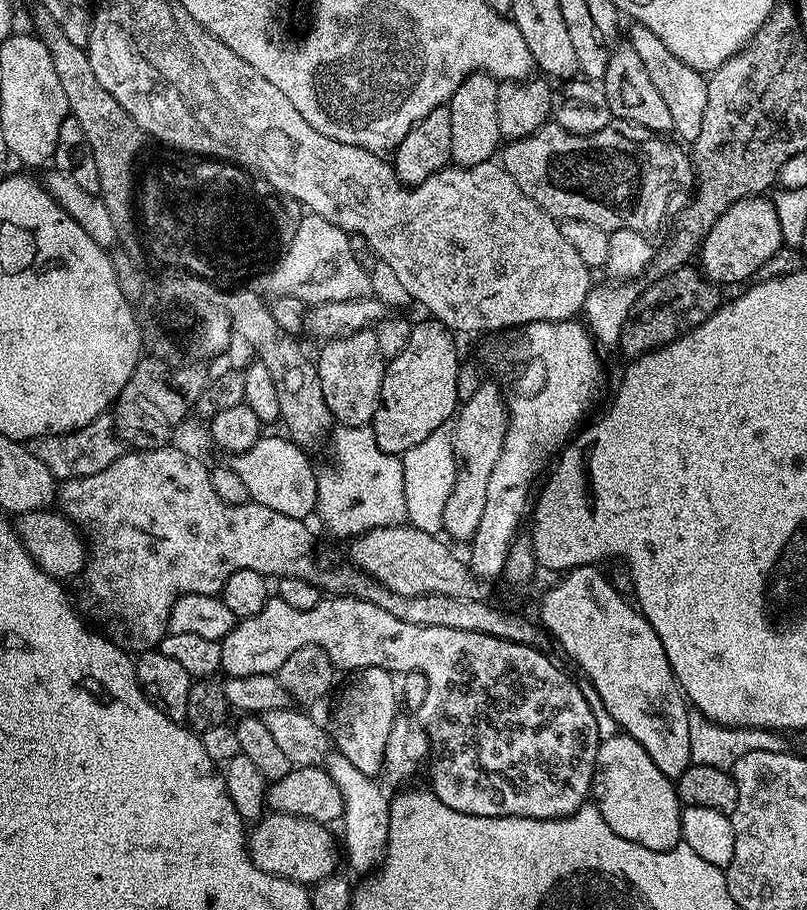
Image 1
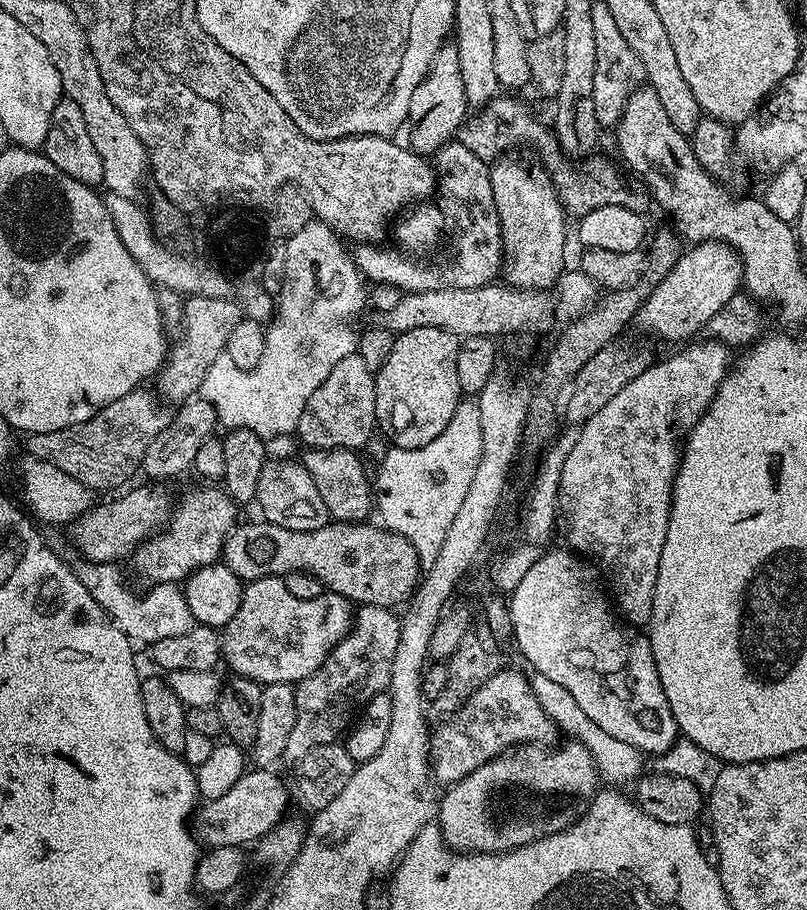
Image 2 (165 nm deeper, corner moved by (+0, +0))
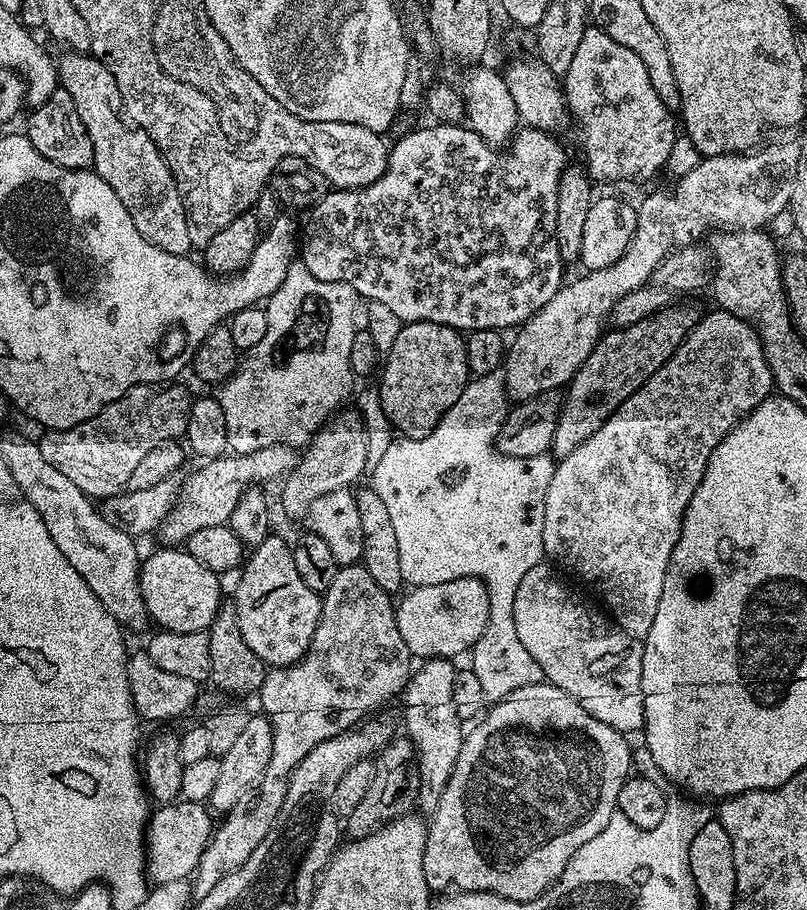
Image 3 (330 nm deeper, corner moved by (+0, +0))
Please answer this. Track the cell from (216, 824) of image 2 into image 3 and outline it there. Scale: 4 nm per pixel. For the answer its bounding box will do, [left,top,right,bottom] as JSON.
[146,798,214,885]

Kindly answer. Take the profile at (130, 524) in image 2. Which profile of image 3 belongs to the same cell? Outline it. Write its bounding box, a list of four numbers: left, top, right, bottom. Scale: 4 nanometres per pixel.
[158,444,298,546]

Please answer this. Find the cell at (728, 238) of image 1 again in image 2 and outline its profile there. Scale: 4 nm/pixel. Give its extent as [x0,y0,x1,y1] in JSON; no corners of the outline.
[634,240,744,341]

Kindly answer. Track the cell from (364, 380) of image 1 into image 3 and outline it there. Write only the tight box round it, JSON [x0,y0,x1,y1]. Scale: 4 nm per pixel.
[280,410,366,521]

